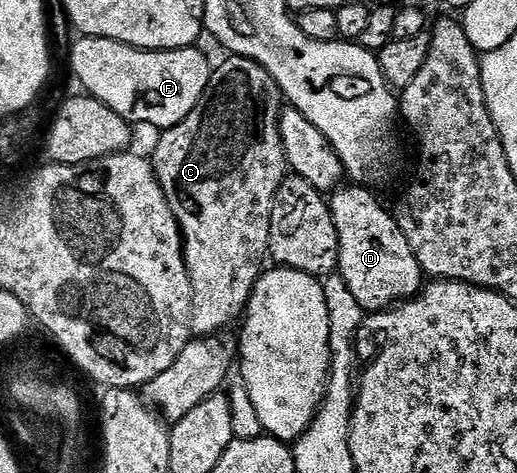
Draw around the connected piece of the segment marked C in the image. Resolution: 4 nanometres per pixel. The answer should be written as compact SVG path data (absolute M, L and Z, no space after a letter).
M228 56L225 59L221 66L217 65L213 69L210 84L206 88L202 100L198 100L194 112L190 112L190 116L186 116L186 120L182 120L178 125L163 131L159 135L160 139L156 142L156 151L150 154L152 167L158 176L158 184L164 189L164 195L168 198L170 208L180 225L180 234L184 238L184 259L186 260L186 268L190 272L190 284L192 285L192 328L200 336L216 336L224 332L220 330L226 329L227 326L234 325L233 327L235 327L247 311L254 284L264 273L266 263L270 258L268 253L270 216L274 212L274 200L278 188L284 182L286 171L289 169L288 157L284 154L284 145L280 135L282 95L274 76L270 76L270 72L266 72L266 68L262 68L257 62L249 58Z

